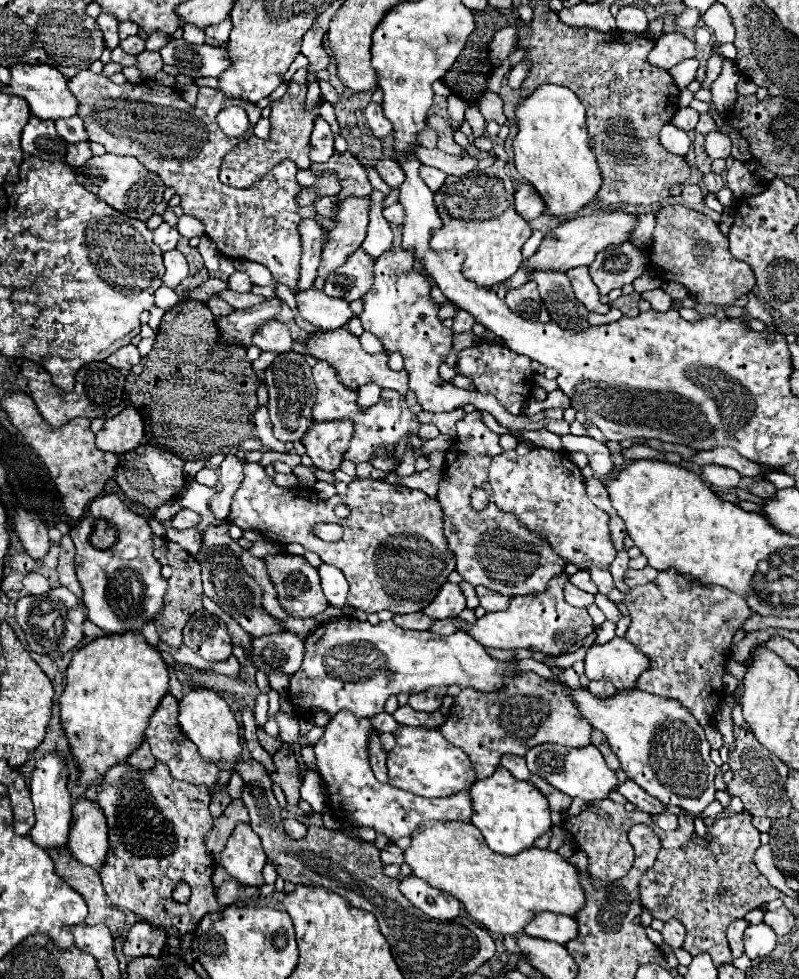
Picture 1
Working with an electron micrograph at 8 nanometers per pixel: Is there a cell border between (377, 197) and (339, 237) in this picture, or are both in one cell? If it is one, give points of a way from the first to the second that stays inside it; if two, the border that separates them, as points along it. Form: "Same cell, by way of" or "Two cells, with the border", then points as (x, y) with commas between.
Two cells, with the border (361, 248), (361, 245), (363, 244), (365, 237), (367, 236), (367, 229), (370, 223), (369, 198)

